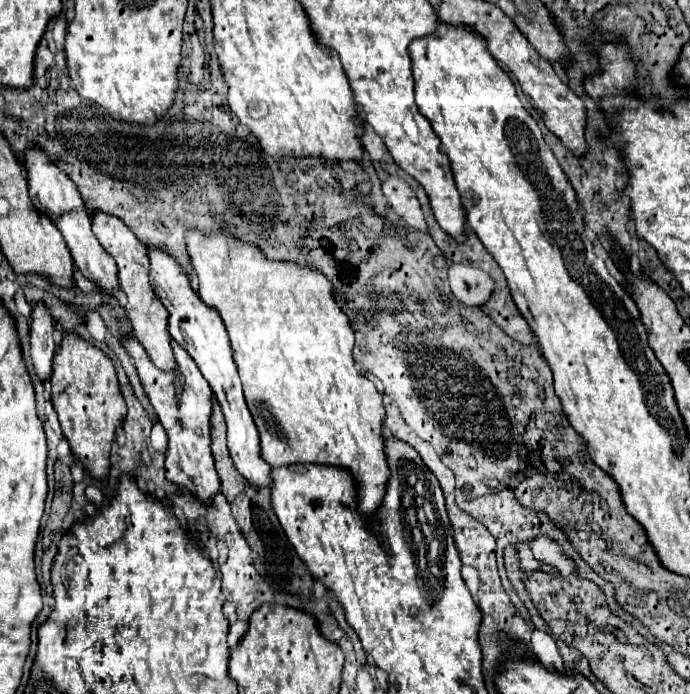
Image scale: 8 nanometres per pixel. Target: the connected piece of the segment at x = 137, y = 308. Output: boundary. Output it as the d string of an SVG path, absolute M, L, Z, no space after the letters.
M94 212L92 214L92 230L96 234L96 238L100 240L100 244L108 250L108 254L114 258L116 266L118 266L118 278L120 278L120 286L124 290L124 294L128 296L126 302L126 312L128 318L134 326L134 336L136 340L144 346L144 350L148 352L150 360L154 362L156 368L160 370L176 370L176 360L172 354L172 338L168 332L168 312L166 308L160 304L160 300L156 300L156 294L152 292L150 280L148 280L148 272L150 272L150 262L148 262L148 250L144 244L140 244L140 240L136 240L136 236L132 236L130 228L116 216L108 216L104 212Z

